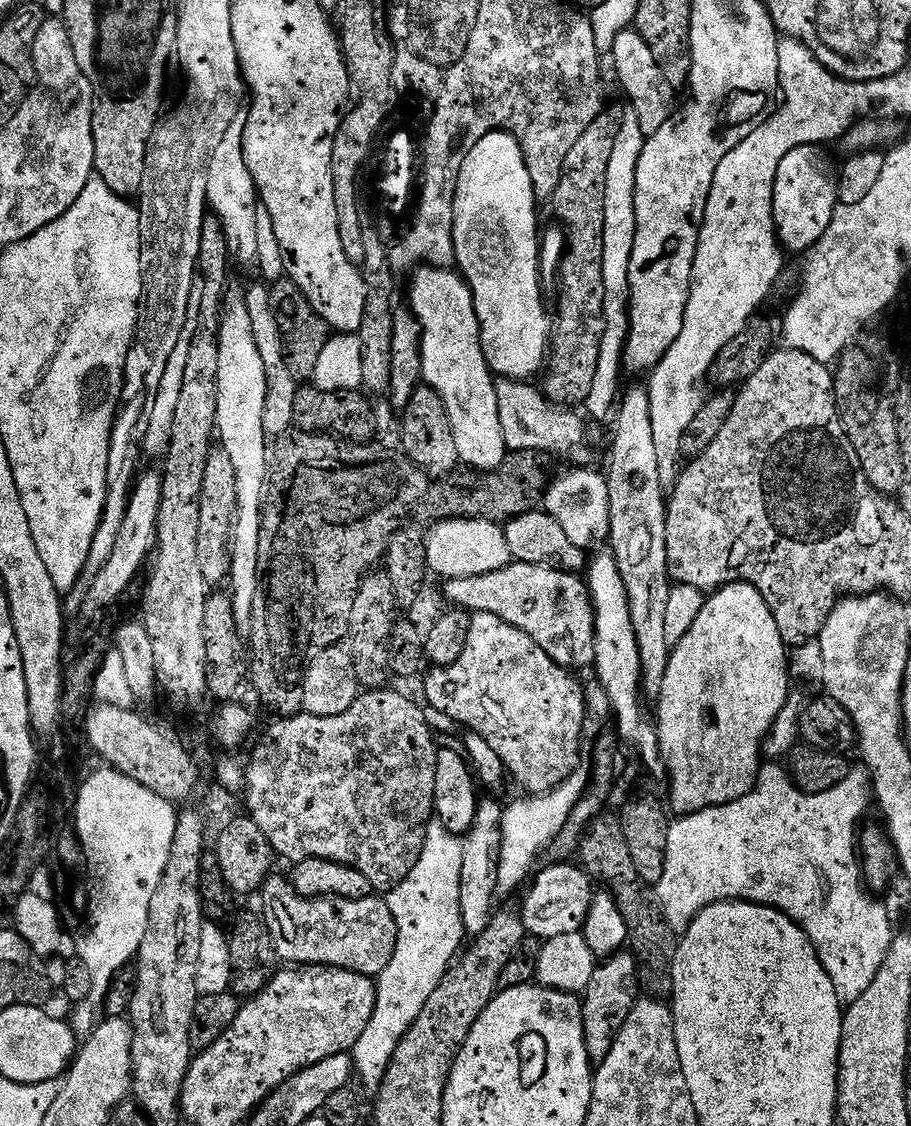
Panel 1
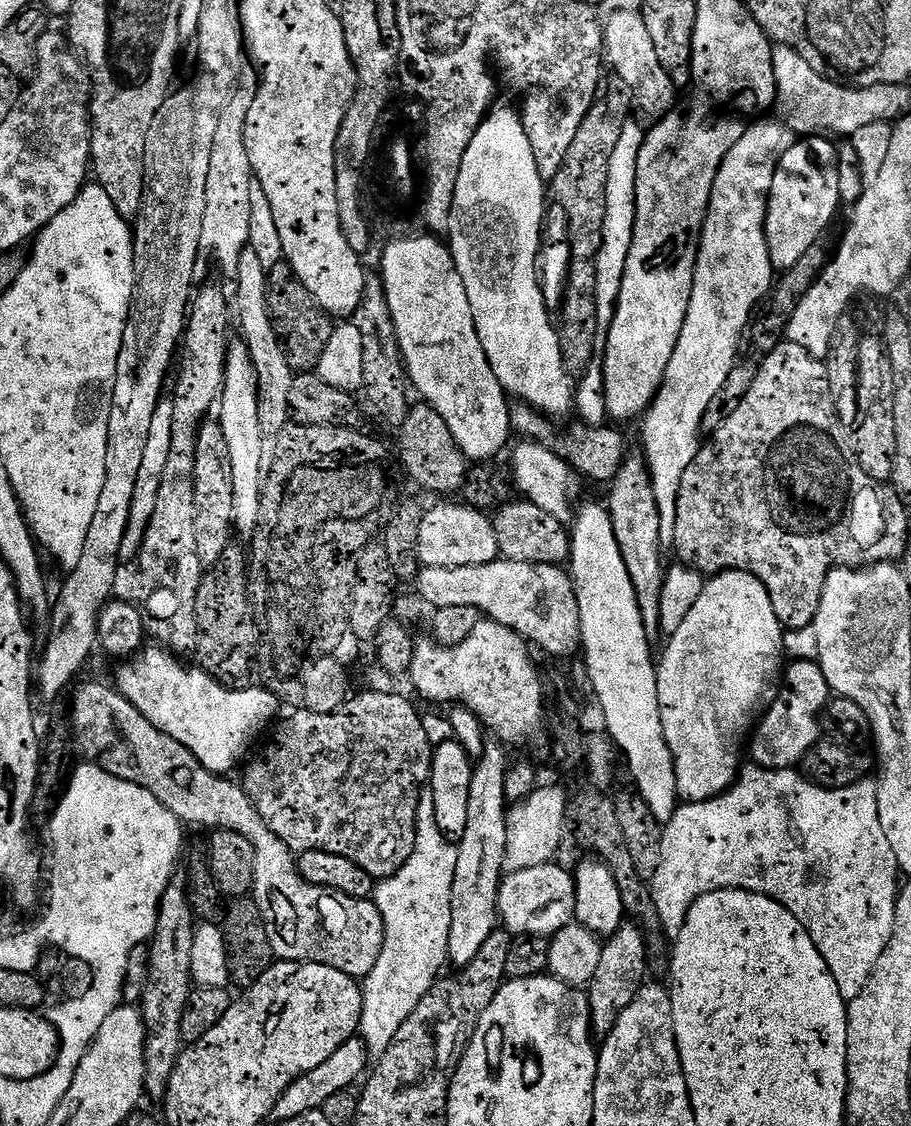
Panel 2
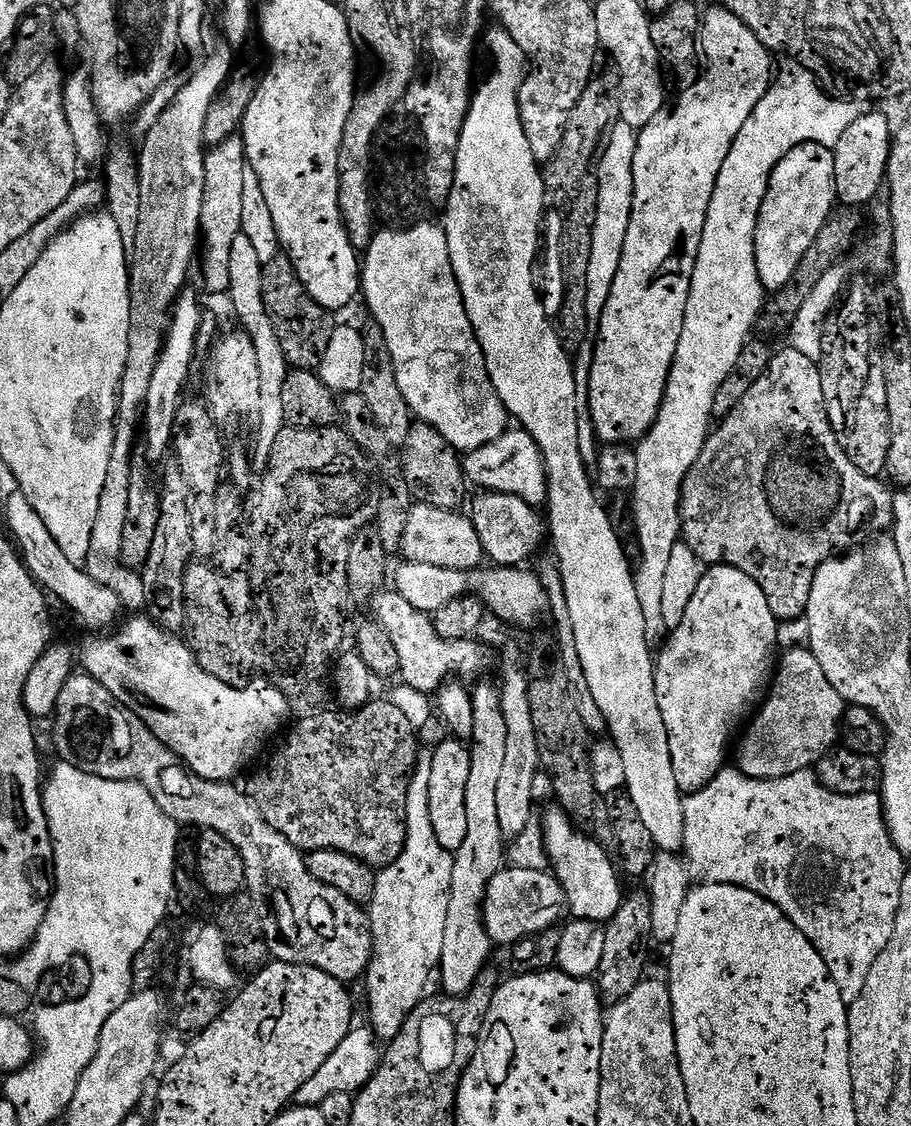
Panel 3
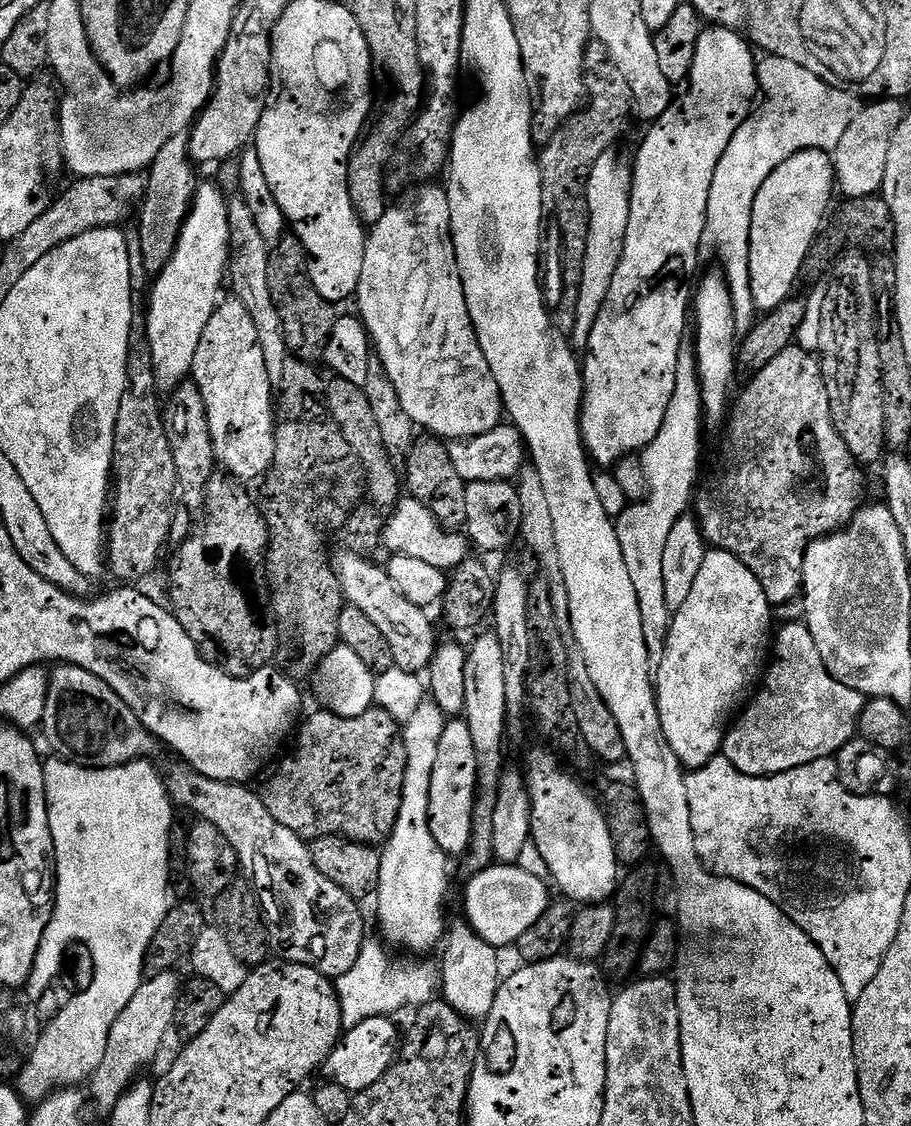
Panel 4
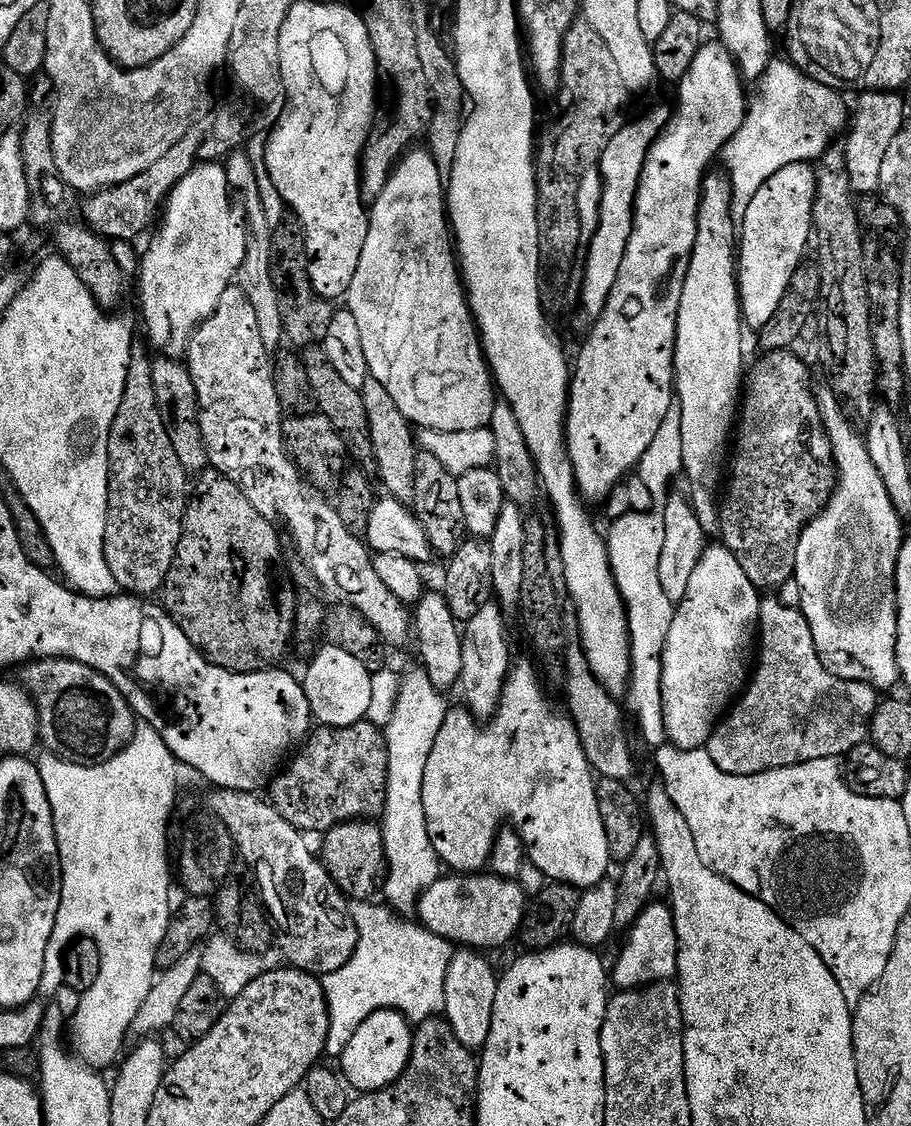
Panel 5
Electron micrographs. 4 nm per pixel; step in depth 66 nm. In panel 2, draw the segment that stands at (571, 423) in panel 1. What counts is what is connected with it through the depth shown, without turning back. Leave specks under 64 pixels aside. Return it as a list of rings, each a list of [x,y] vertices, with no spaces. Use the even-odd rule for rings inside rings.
[[[523,402],[515,403],[510,409],[511,424],[513,431],[523,439],[530,439],[536,444],[544,445],[551,449],[556,456],[567,461],[573,471],[581,477],[588,477],[596,482],[611,483],[624,461],[627,459],[628,450],[623,436],[611,426],[590,427],[583,422],[575,422],[568,432],[557,434],[549,417],[535,408],[529,407]]]

